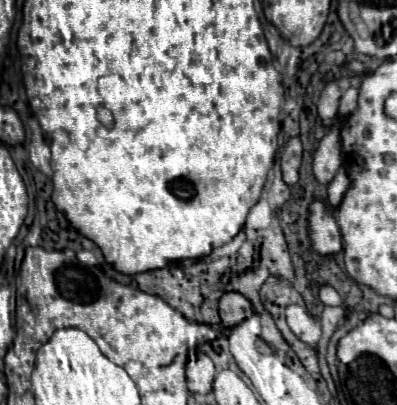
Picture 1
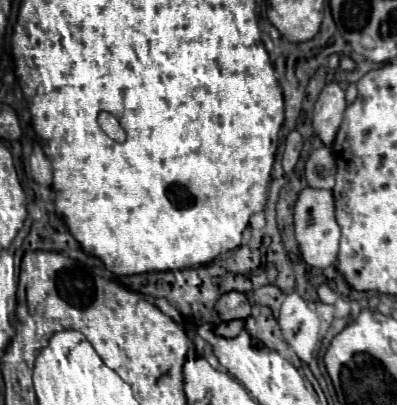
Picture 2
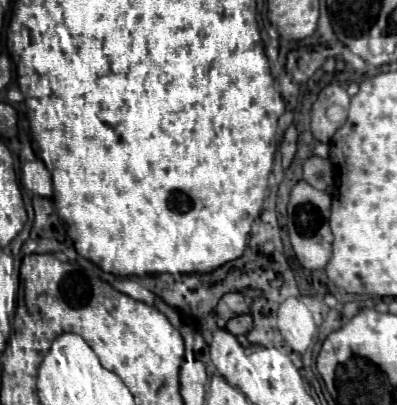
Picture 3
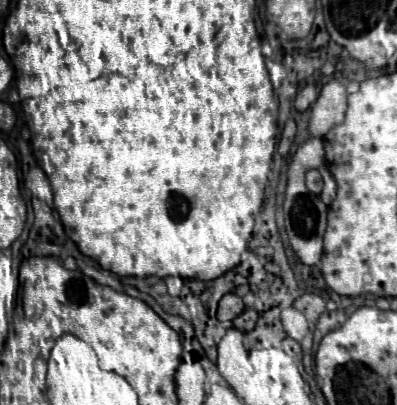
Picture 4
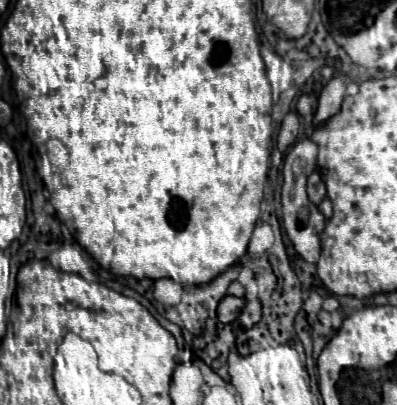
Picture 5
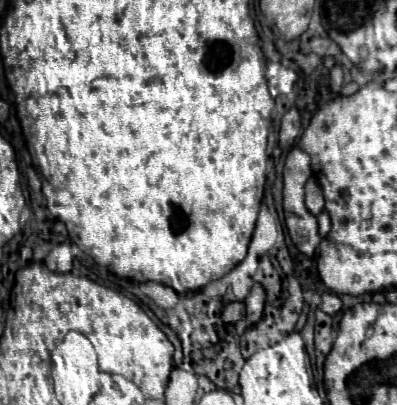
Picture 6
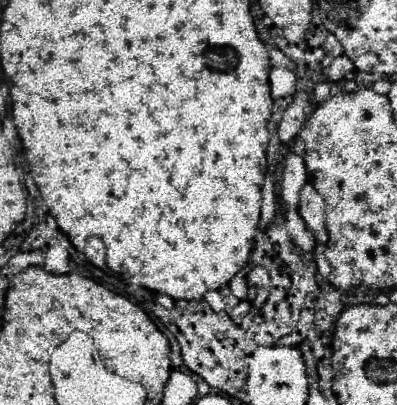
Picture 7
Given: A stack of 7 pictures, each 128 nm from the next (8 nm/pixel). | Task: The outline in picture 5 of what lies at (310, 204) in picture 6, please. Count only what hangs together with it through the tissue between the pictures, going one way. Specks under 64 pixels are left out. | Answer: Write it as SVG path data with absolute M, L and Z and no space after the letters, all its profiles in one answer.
M312 172L308 176L308 198L314 202L314 204L320 204L324 198L326 198L326 186L320 178L318 172Z

